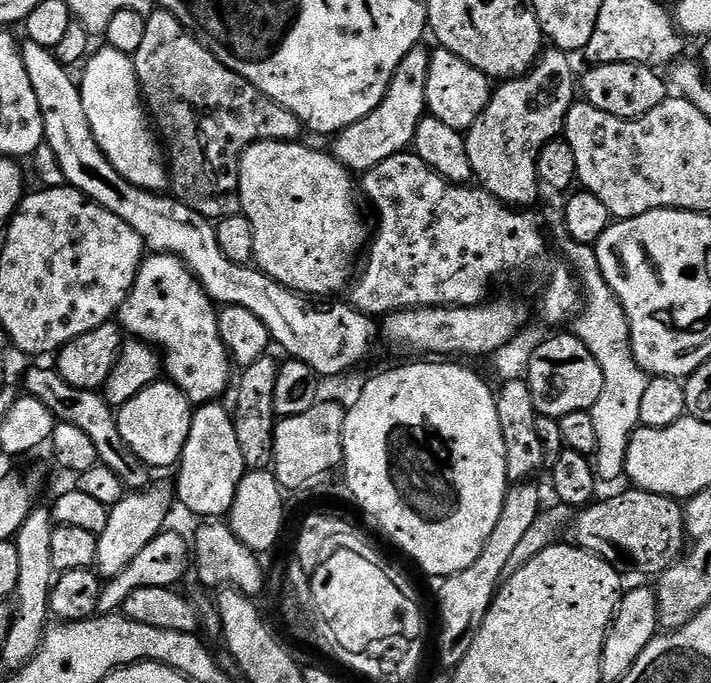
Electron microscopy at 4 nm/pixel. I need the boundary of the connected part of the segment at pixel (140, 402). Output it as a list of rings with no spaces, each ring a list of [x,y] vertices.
[[[161,378],[155,384],[146,386],[130,402],[126,402],[116,412],[118,430],[122,430],[122,438],[126,438],[126,446],[134,450],[134,454],[149,469],[168,468],[179,465],[180,455],[186,446],[186,438],[190,434],[194,405],[185,396],[177,384]]]

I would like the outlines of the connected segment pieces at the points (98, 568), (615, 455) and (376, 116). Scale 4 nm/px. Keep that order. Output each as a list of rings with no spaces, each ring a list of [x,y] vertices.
[[[149,487],[147,490],[136,490],[131,494],[125,494],[120,501],[109,511],[108,521],[106,522],[106,530],[102,530],[97,535],[98,554],[94,565],[95,571],[101,577],[111,578],[122,574],[130,562],[150,542],[165,531],[168,520],[168,511],[172,508],[172,500],[174,504],[174,496],[171,491],[167,492],[164,488]]]
[[[568,234],[563,237],[564,256],[567,267],[575,270],[581,286],[583,304],[577,315],[575,335],[594,355],[602,368],[603,386],[601,397],[591,410],[594,418],[594,430],[597,431],[598,444],[594,457],[597,479],[601,482],[614,482],[625,475],[626,450],[629,438],[640,424],[642,397],[649,382],[647,373],[638,366],[633,357],[629,342],[629,324],[616,295],[609,288],[598,266],[595,247],[574,239]]]
[[[417,46],[402,58],[382,102],[366,118],[354,122],[354,126],[343,128],[335,137],[336,145],[330,148],[339,164],[343,164],[353,174],[369,172],[374,166],[386,162],[386,158],[397,156],[415,141],[418,122],[422,122],[428,112],[426,84],[430,78],[429,49]]]

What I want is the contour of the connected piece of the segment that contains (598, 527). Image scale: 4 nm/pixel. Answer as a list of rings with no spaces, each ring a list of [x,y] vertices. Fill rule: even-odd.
[[[639,490],[631,491],[624,492],[621,496],[612,496],[609,500],[597,499],[582,508],[570,524],[571,543],[577,548],[585,548],[595,556],[600,556],[607,564],[614,564],[620,570],[633,568],[636,572],[662,573],[671,564],[675,564],[686,551],[688,531],[684,525],[684,508],[681,501],[673,500],[671,496]]]

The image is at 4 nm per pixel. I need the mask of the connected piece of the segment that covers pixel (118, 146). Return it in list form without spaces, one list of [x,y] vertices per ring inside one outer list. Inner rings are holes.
[[[107,46],[101,48],[101,52],[93,51],[87,57],[84,77],[81,75],[78,80],[82,106],[86,106],[86,118],[90,118],[90,130],[94,130],[98,146],[122,178],[148,192],[163,193],[170,184],[170,168],[140,94],[133,57]]]

